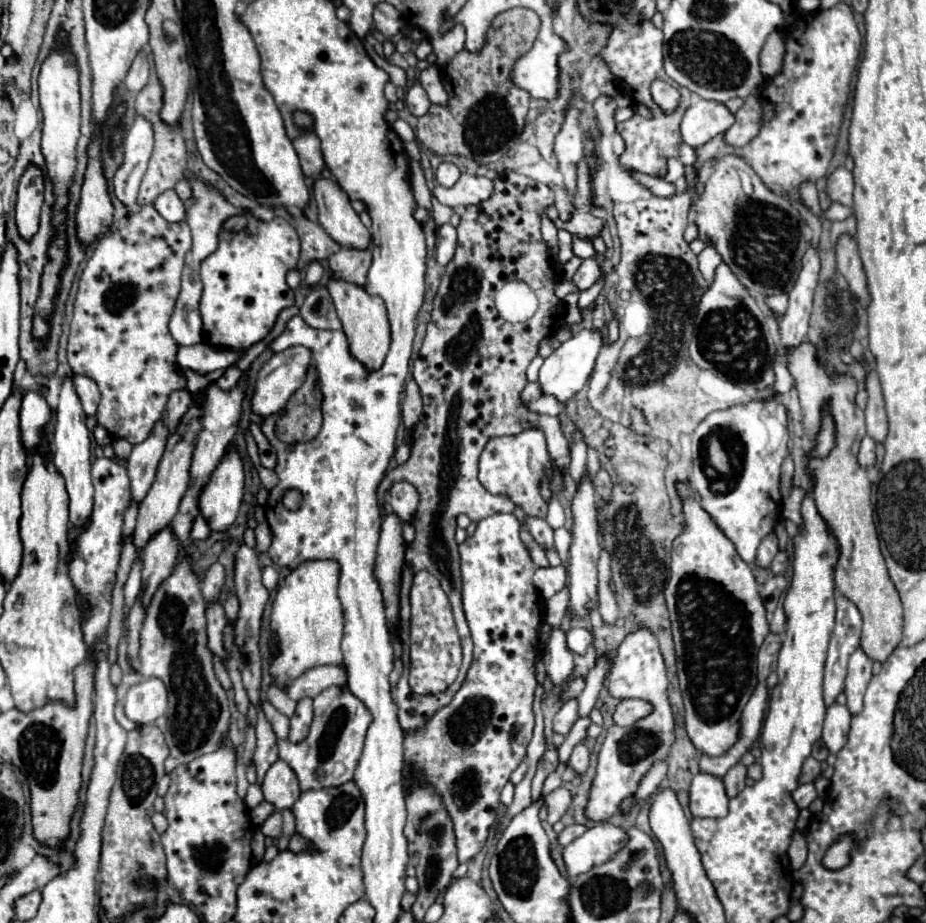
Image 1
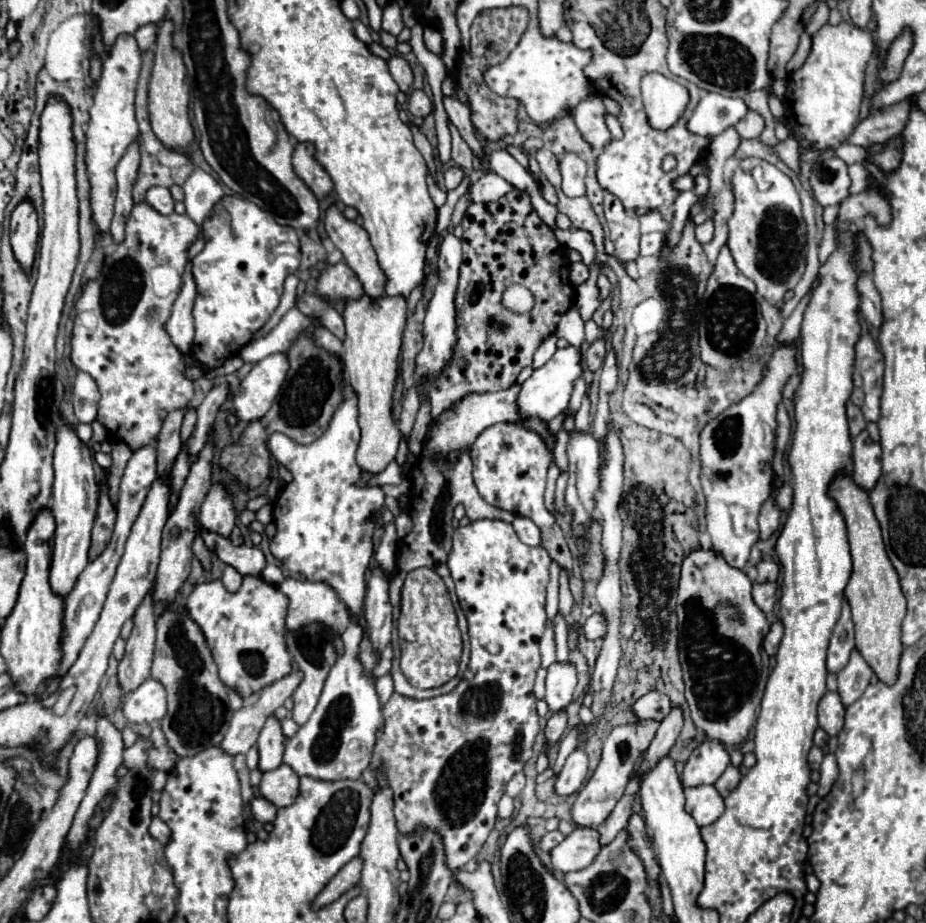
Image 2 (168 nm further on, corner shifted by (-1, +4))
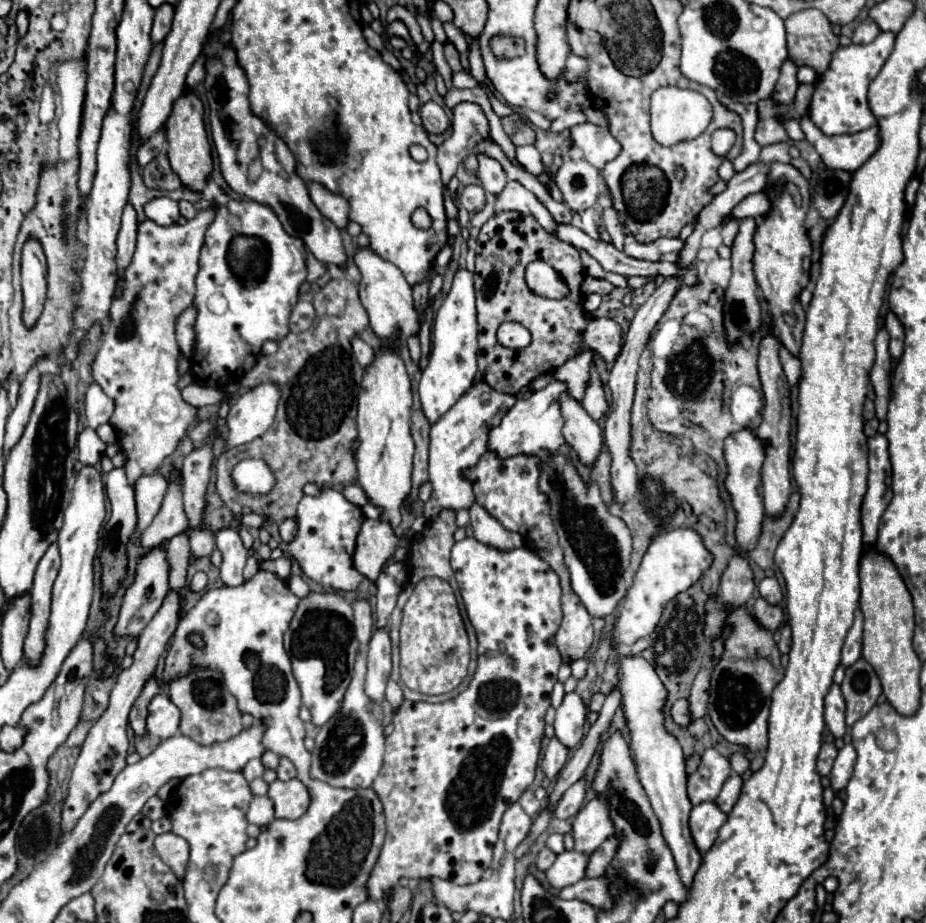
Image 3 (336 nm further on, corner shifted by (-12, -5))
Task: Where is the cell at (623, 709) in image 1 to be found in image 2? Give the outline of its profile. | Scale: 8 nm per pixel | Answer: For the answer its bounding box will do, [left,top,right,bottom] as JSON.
[632,691,670,721]

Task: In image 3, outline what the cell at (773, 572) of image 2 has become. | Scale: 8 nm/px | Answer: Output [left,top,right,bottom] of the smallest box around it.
[759,578,783,606]

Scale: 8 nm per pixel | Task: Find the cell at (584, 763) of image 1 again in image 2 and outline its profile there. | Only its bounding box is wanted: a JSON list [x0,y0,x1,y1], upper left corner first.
[556,749,588,795]

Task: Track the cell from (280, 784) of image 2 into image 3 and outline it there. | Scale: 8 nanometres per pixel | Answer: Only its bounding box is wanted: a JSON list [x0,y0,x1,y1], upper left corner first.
[267,778,309,820]

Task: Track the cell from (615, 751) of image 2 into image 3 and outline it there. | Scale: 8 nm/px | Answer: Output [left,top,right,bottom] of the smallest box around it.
[571,796,613,854]

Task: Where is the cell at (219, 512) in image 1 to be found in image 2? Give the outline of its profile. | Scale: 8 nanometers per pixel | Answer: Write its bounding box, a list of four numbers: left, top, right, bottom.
[200,485,236,535]

